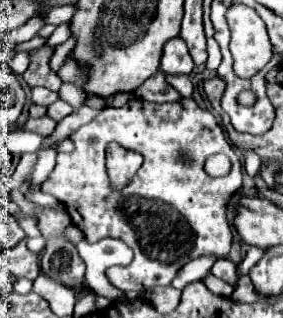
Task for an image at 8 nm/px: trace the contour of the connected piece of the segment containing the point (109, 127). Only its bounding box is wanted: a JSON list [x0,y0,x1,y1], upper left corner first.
[41,98,243,292]

